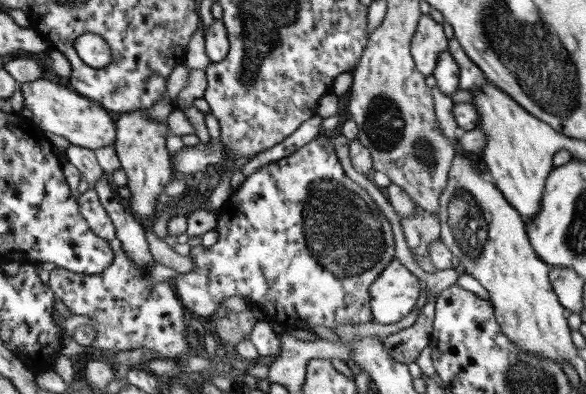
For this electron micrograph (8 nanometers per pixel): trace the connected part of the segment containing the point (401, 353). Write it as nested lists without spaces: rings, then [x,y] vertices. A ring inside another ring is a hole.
[[[427,289],[426,292],[427,303],[421,308],[414,324],[407,329],[387,335],[384,339],[384,347],[399,362],[405,364],[415,362],[419,354],[427,348],[427,344],[432,344],[437,297],[435,298]]]

